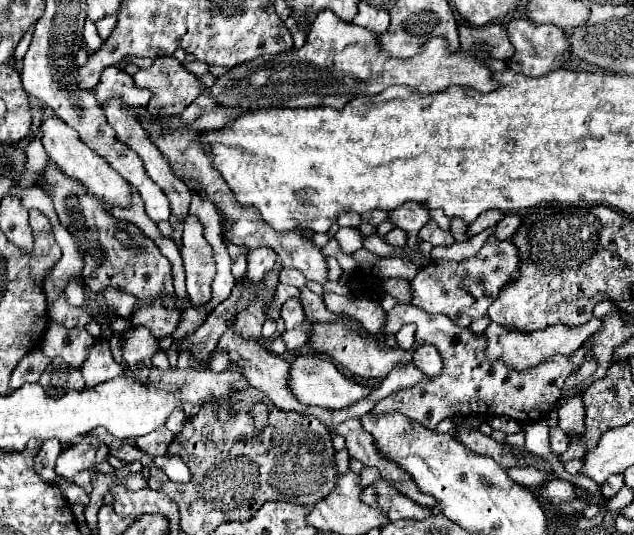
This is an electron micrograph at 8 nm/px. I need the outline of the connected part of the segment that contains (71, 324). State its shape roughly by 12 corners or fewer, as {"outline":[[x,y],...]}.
{"outline":[[65,293],[48,309],[52,322],[67,329],[85,327],[92,317],[70,307]]}

